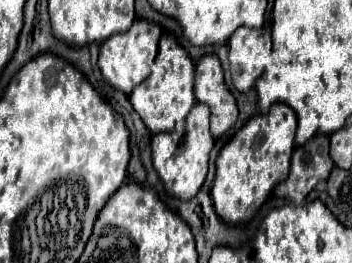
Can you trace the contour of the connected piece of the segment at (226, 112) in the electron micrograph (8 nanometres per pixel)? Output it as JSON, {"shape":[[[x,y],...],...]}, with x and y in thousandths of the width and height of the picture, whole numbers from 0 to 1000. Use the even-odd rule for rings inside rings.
{"shape":[[[611,205],[577,213],[554,251],[554,373],[599,418],[599,510],[622,525],[673,456],[673,395],[634,304],[628,236]]]}

